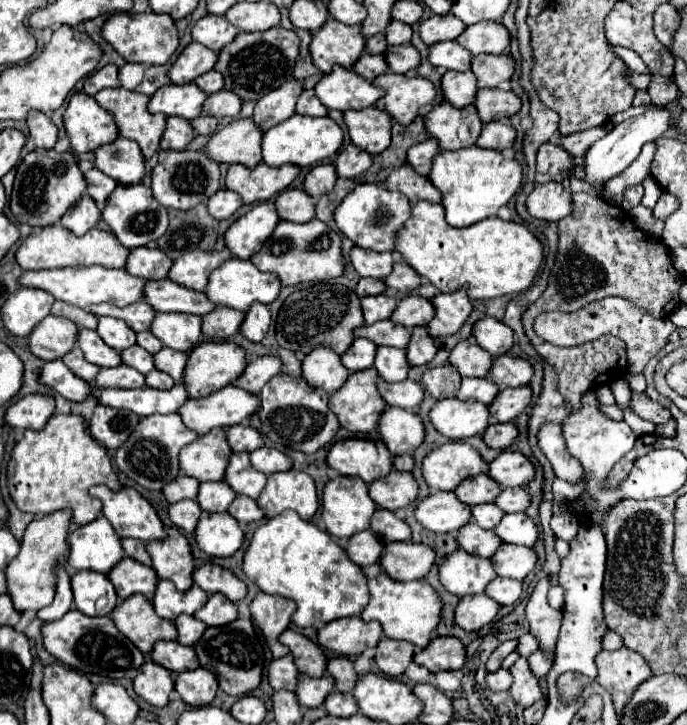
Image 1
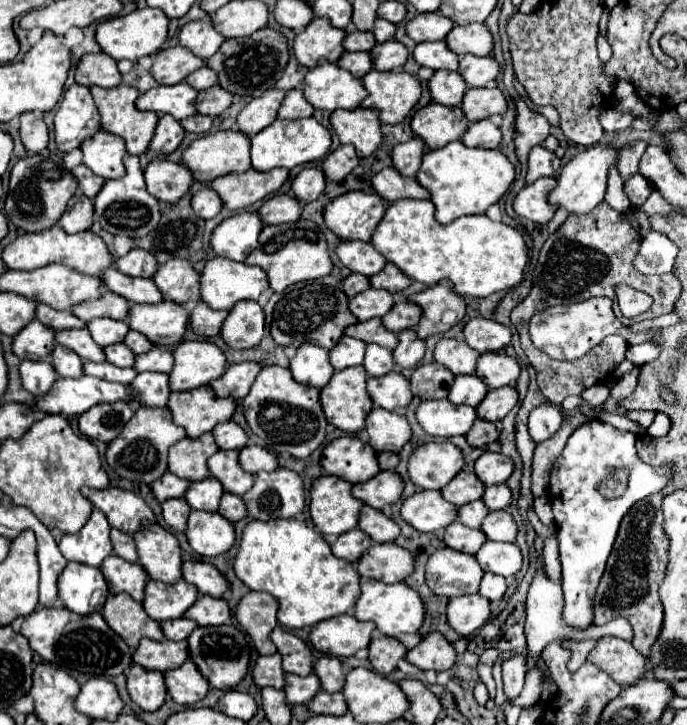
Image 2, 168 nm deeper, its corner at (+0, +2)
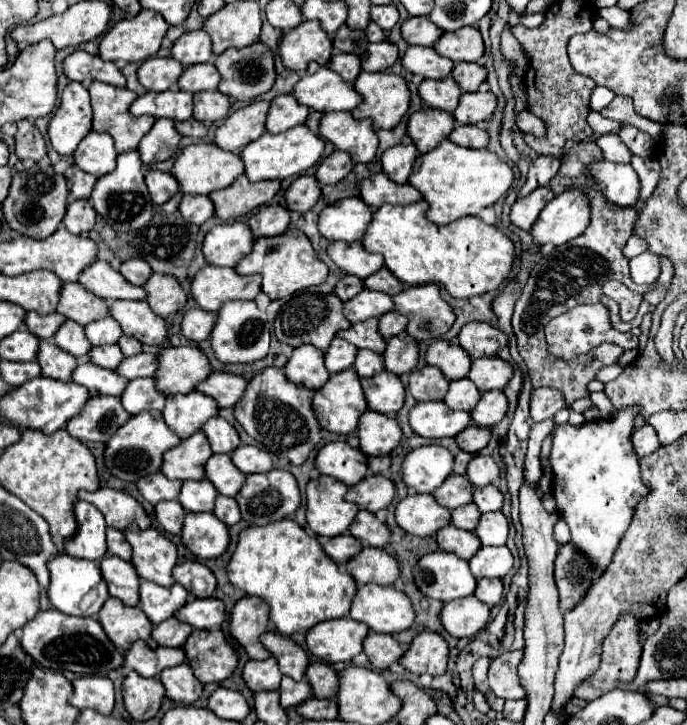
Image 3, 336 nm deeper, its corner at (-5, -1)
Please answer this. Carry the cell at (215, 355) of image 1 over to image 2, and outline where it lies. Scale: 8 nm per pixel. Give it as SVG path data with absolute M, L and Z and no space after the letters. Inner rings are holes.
M208 340L182 342L176 346L172 356L174 366L168 374L172 392L206 386L226 370L226 356L216 344Z

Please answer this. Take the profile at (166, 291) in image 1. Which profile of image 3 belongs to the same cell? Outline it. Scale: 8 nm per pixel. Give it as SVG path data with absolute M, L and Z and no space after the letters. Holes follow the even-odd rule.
M95 261L93 265L89 265L81 273L79 283L103 299L147 299L147 291L143 287L131 285L127 279L121 277L119 271L111 269L107 261Z

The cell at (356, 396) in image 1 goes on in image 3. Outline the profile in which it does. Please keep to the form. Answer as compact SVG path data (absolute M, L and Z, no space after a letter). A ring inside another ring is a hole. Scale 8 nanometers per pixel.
M353 369L335 373L315 391L313 411L319 425L331 433L353 433L359 427L359 417L367 411L361 379Z

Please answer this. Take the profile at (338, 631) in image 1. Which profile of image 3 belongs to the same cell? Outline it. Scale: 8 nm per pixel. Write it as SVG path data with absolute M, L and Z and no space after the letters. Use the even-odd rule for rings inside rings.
M349 617L323 621L309 629L307 647L325 663L345 663L363 651L363 641L369 631L367 625L351 621Z

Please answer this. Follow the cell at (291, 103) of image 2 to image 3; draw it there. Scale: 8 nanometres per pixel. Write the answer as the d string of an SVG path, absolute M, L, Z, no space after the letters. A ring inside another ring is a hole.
M279 95L271 101L271 109L267 115L267 131L269 133L281 133L295 125L305 123L309 115L309 109L305 105L299 105L295 97L291 95Z

